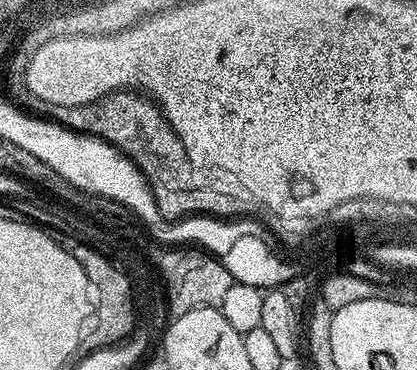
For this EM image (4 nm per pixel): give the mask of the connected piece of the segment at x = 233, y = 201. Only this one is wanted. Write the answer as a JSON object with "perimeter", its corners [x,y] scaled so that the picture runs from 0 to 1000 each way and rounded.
{"perimeter":[[[281,241],[261,257],[245,259],[242,268],[225,270],[223,278],[199,278],[197,284],[108,278],[101,297],[108,300],[103,308],[118,324],[151,335],[170,354],[201,357],[209,365],[249,376],[264,395],[290,408],[348,473],[369,543],[376,546],[379,568],[388,586],[403,595],[429,597],[448,584],[468,584],[472,576],[516,586],[602,586],[607,595],[621,595],[635,616],[657,608],[657,619],[700,624],[719,597],[743,586],[741,578],[671,581],[667,570],[655,570],[652,559],[633,546],[633,538],[624,538],[602,508],[595,508],[592,495],[585,495],[585,486],[576,484],[564,465],[542,459],[532,446],[513,446],[513,435],[501,430],[492,441],[468,441],[446,414],[436,381],[422,368],[417,349],[403,335],[381,289],[353,254],[338,251],[333,243]]]}

